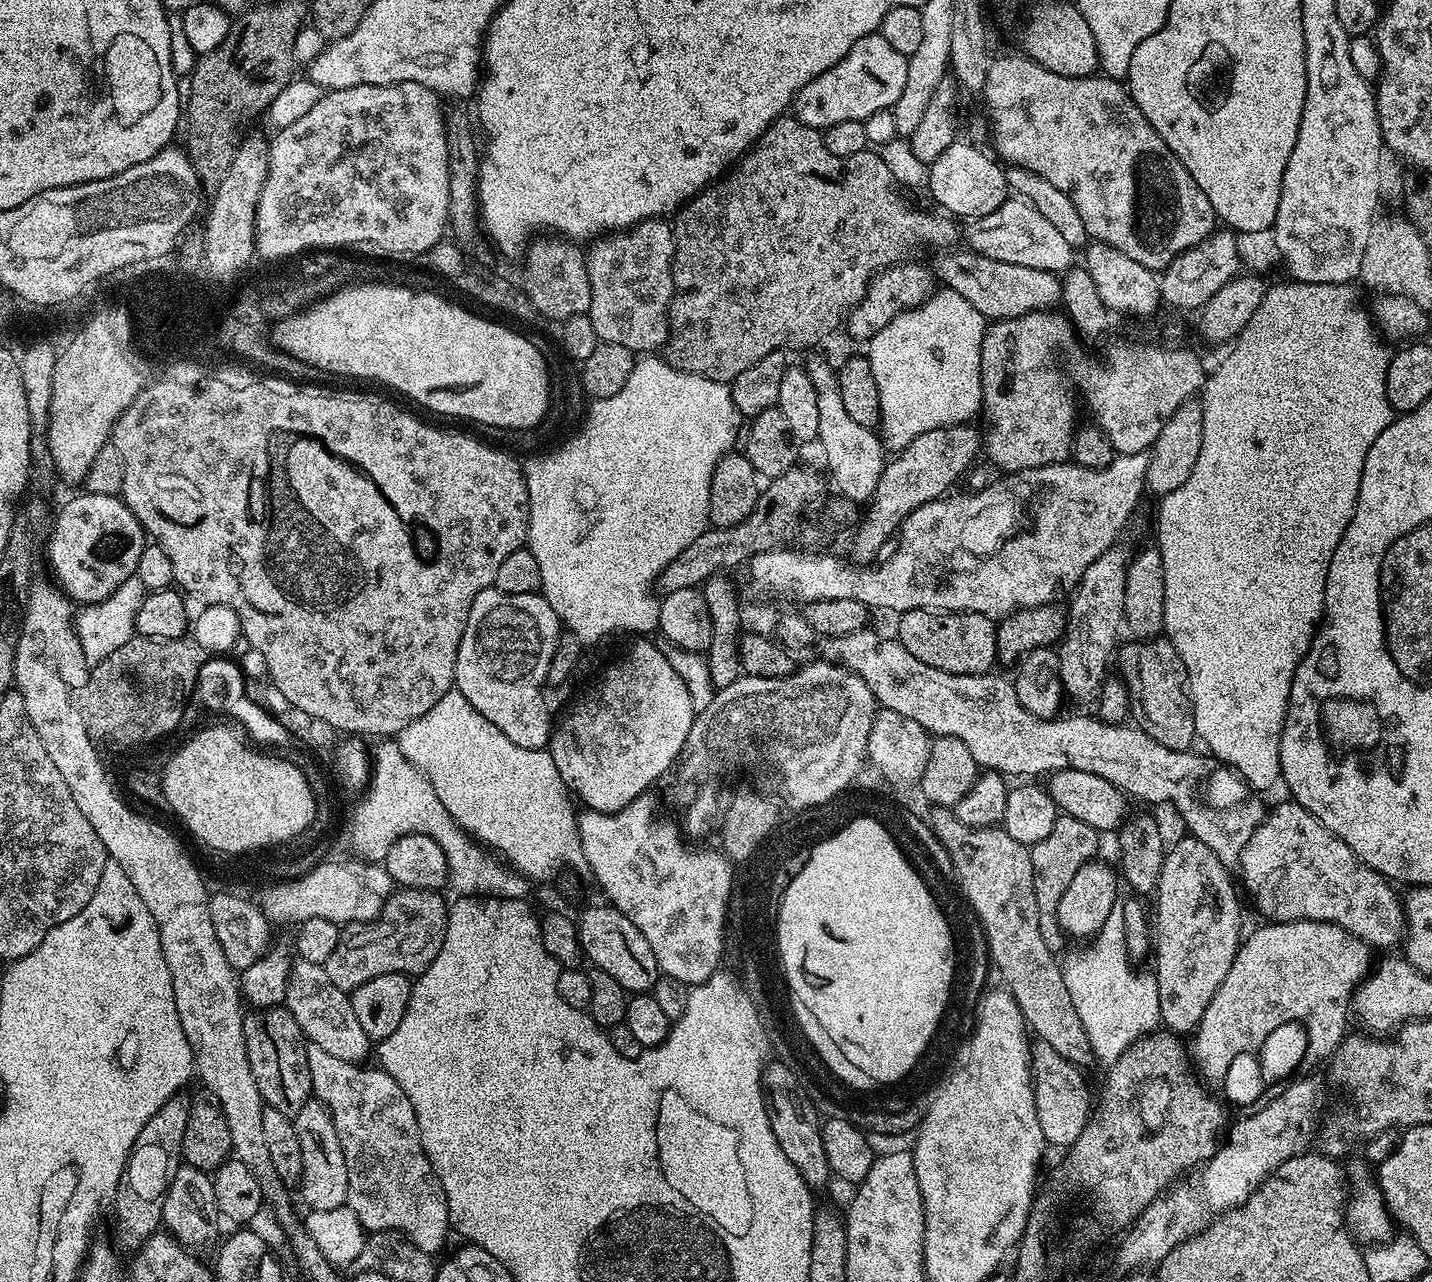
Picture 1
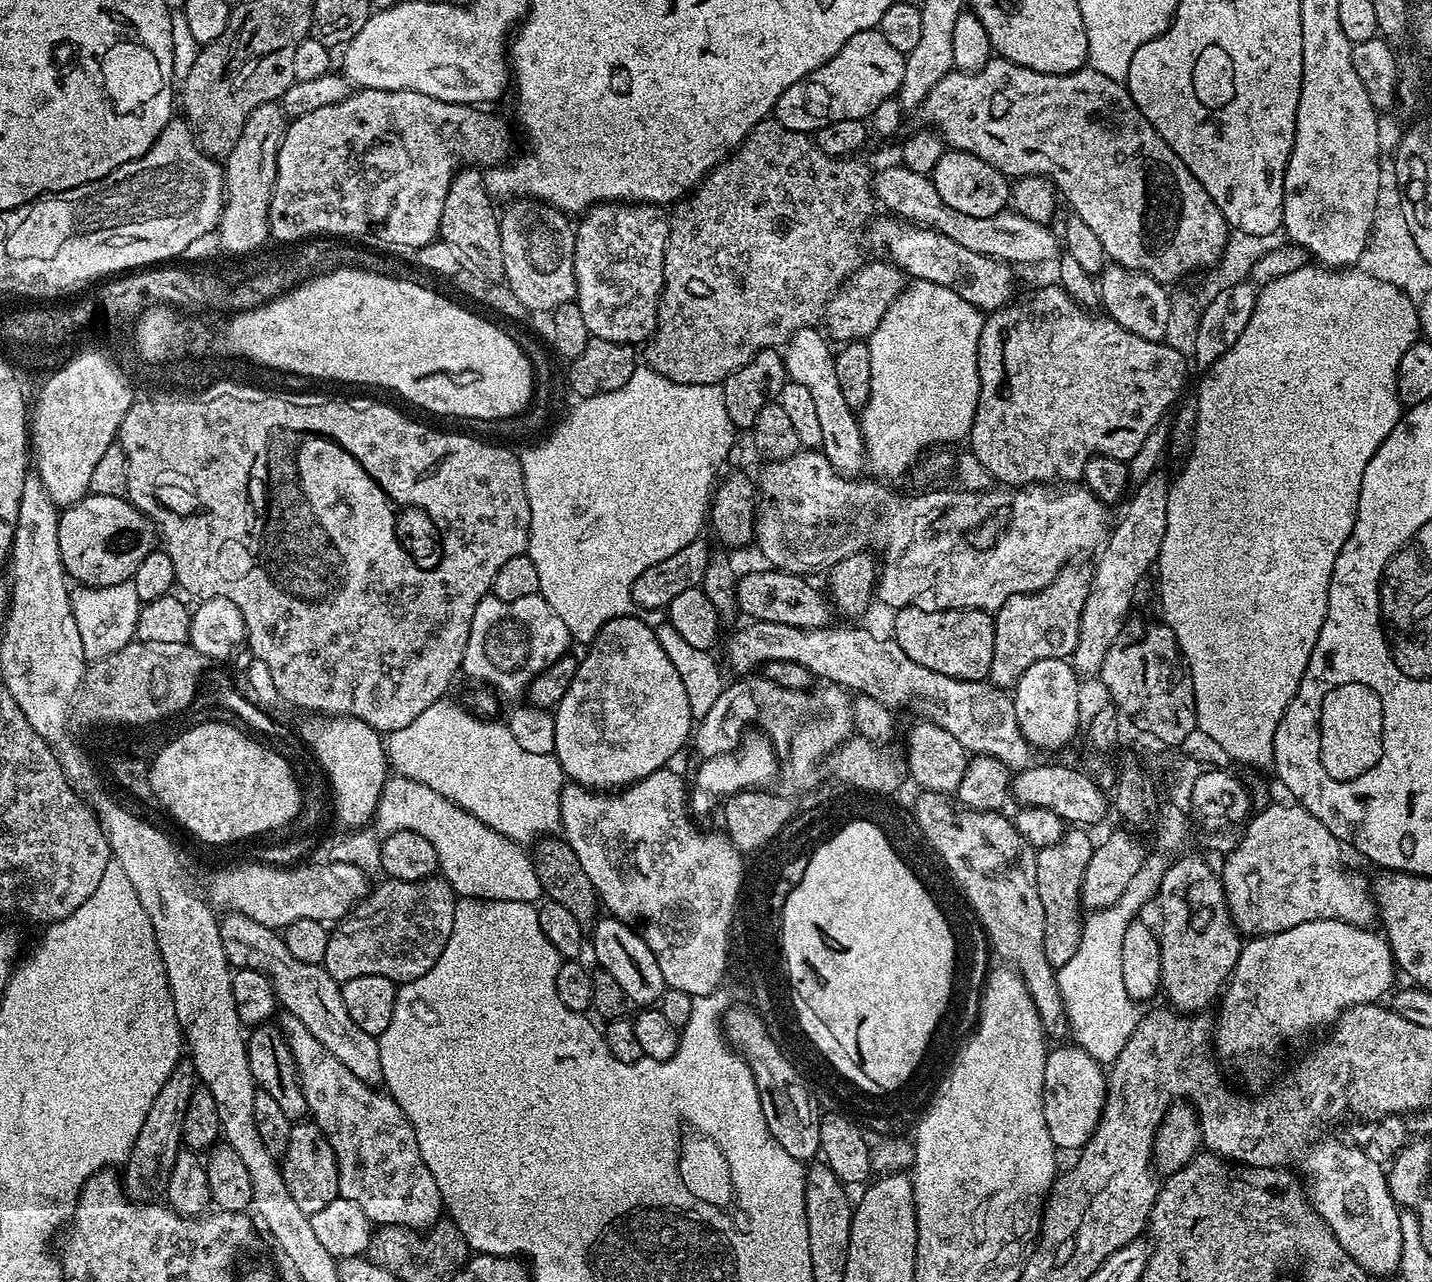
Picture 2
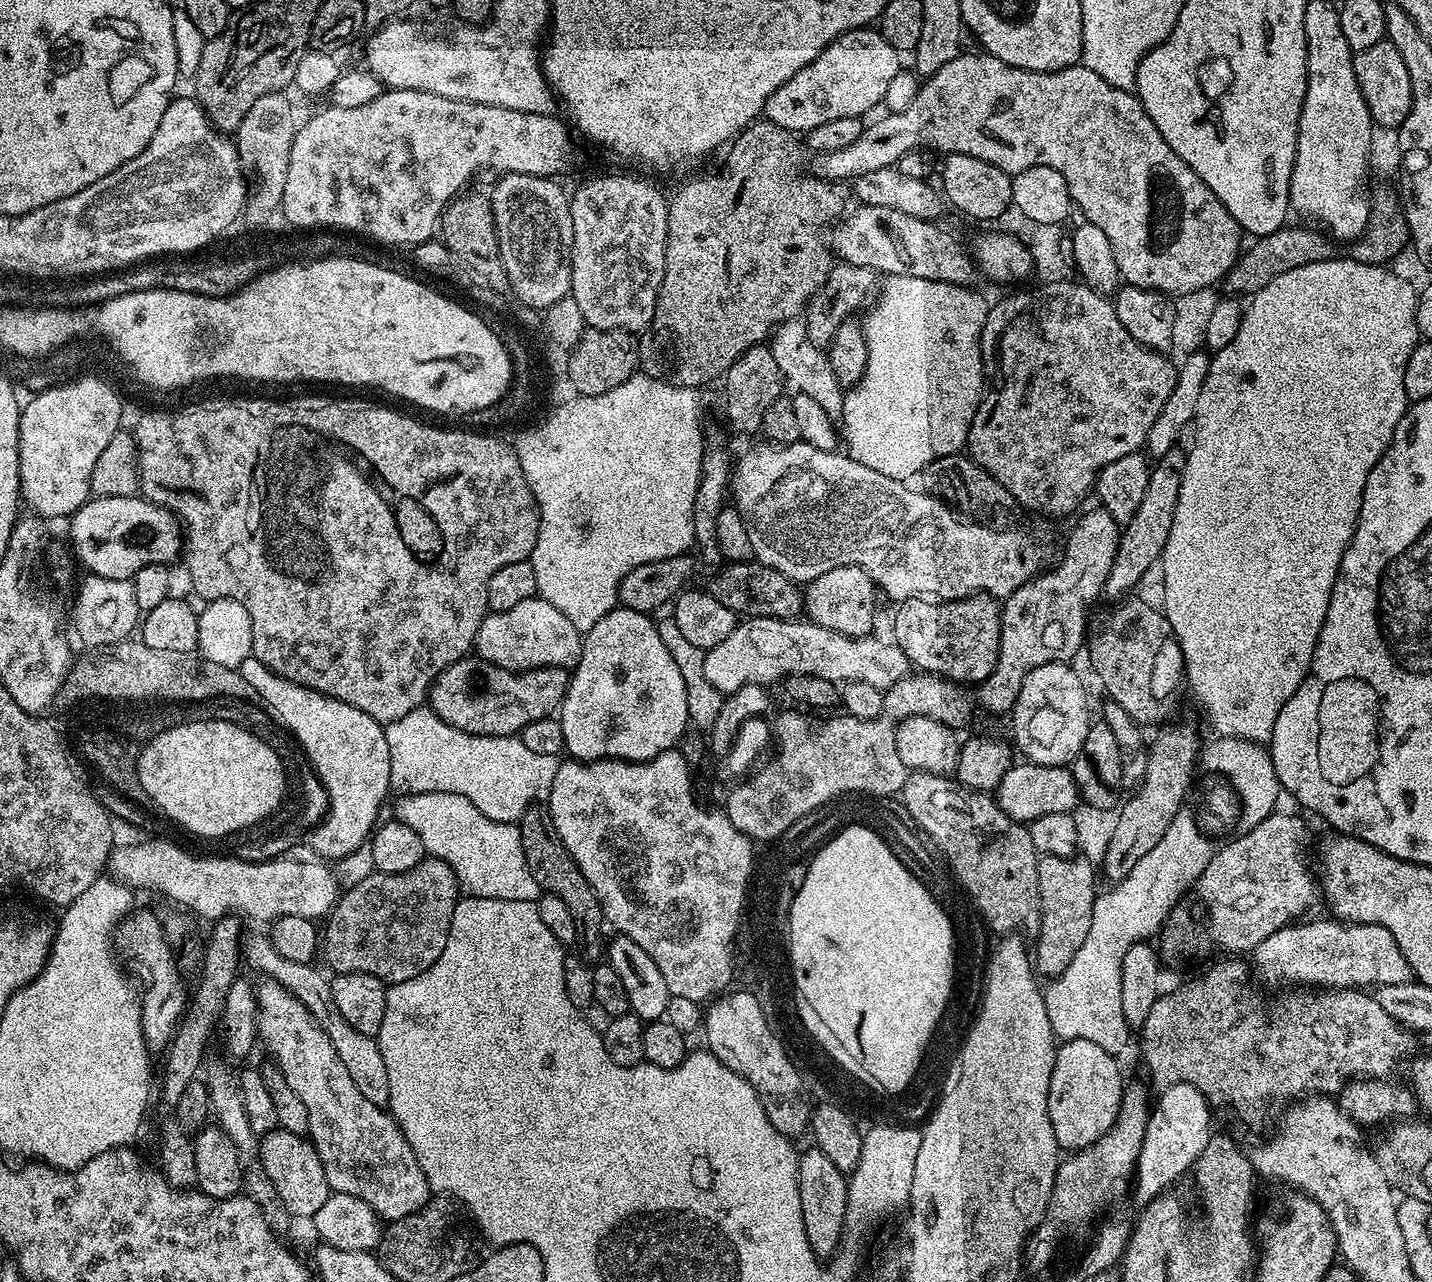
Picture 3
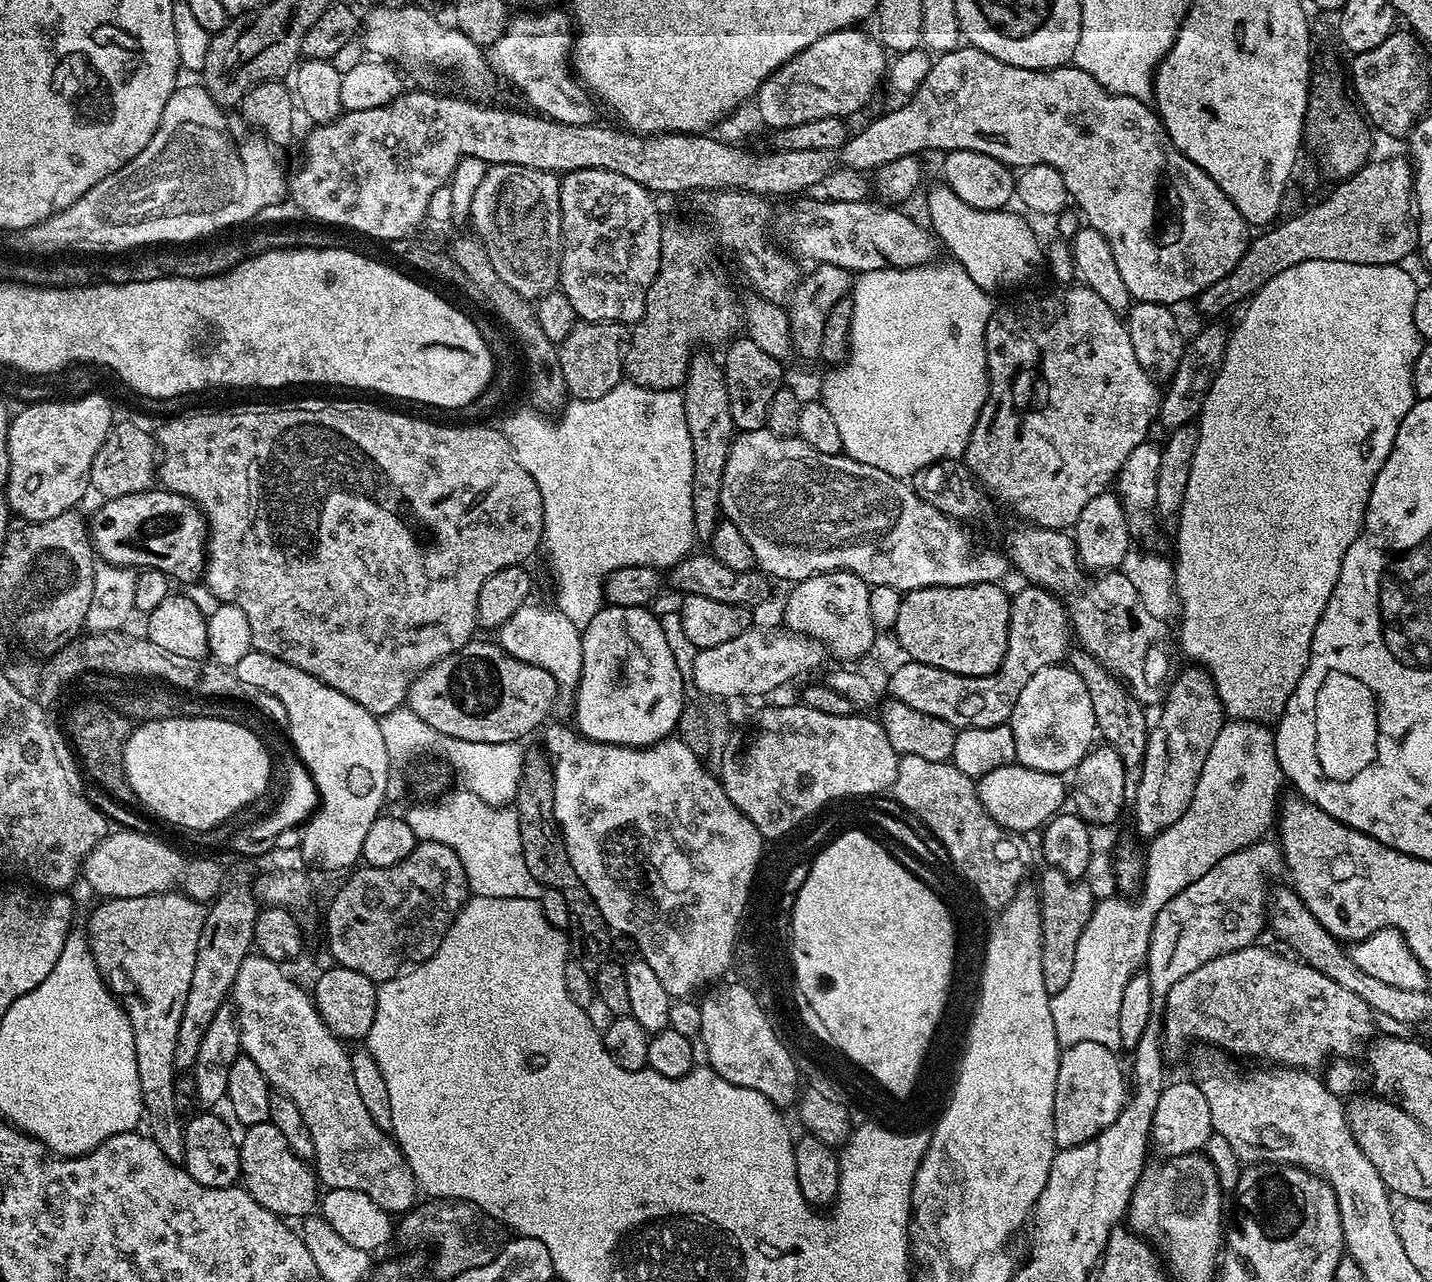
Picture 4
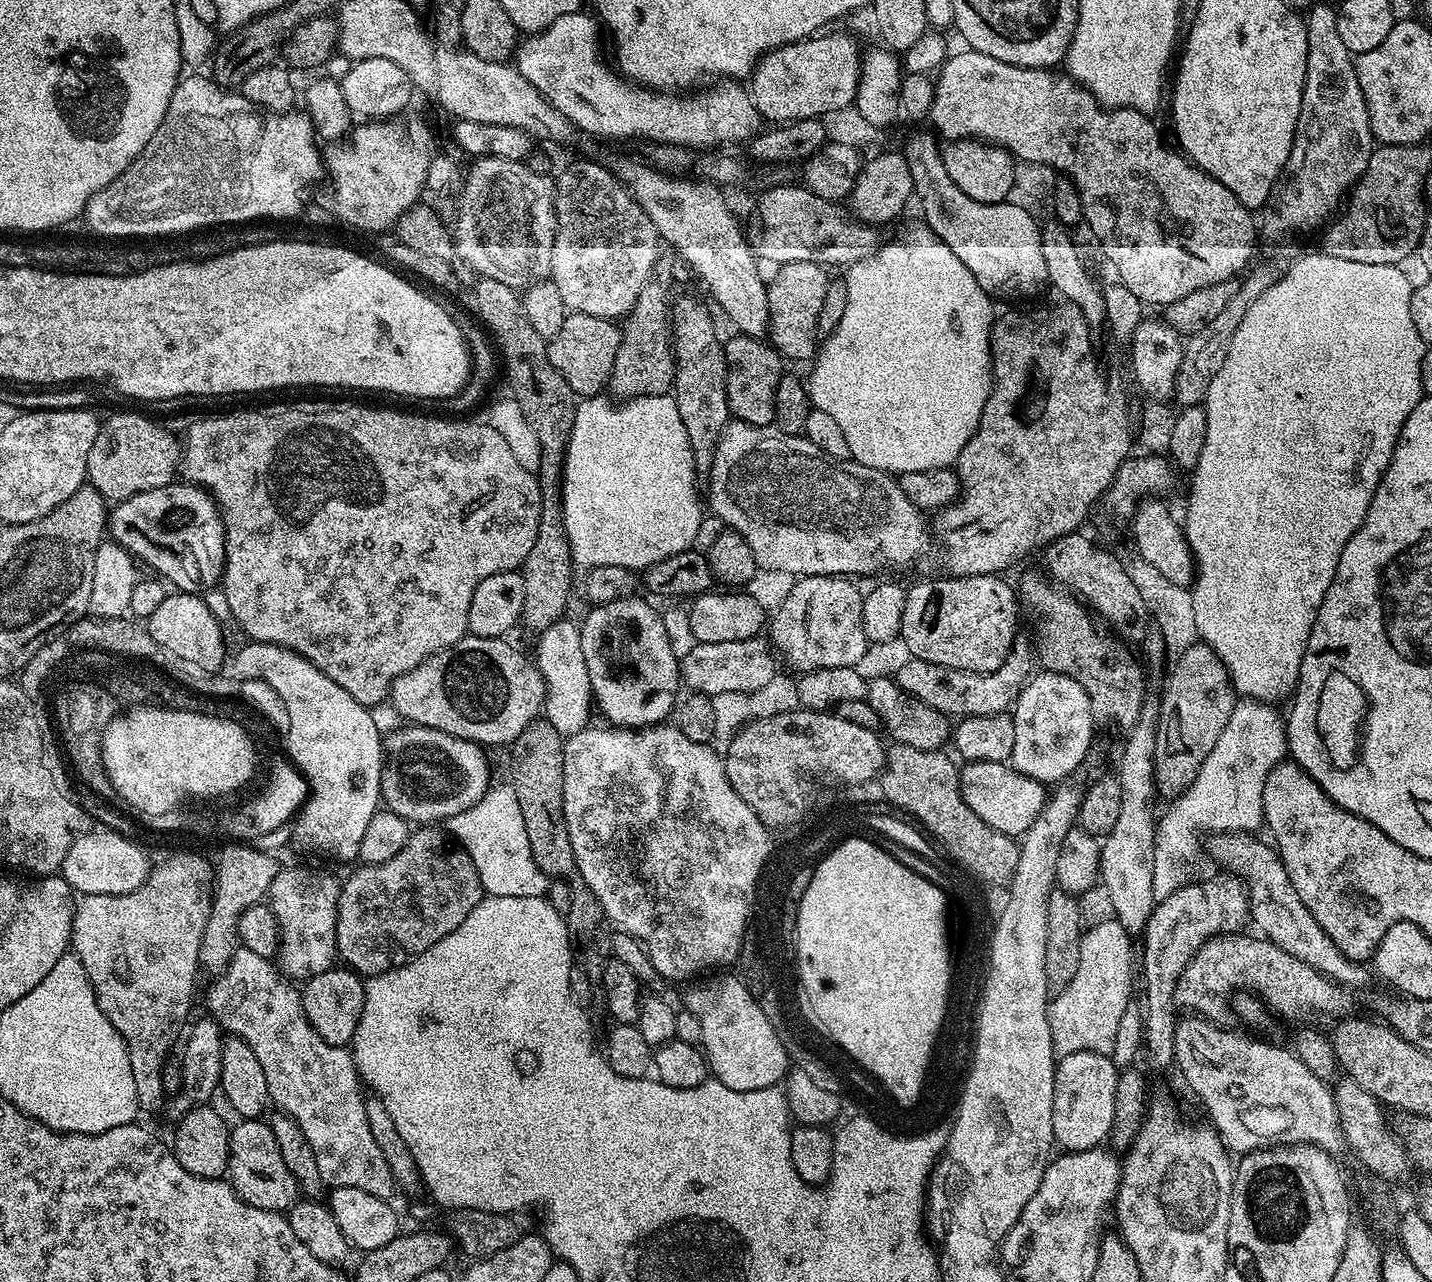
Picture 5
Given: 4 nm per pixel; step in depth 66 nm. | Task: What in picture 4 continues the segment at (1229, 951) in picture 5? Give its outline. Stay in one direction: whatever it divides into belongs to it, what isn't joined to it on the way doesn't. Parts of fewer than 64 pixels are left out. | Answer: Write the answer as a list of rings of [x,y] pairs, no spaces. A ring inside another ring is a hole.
[[[1257,942],[1246,946],[1242,950],[1222,954],[1218,958],[1206,962],[1206,966],[1198,966],[1198,970],[1186,974],[1186,978],[1181,978],[1179,982],[1174,982],[1174,986],[1170,986],[1170,994],[1166,998],[1166,1006],[1164,1007],[1163,1041],[1165,1049],[1169,1053],[1180,1052],[1191,1040],[1201,1040],[1199,1042],[1201,1045],[1219,1048],[1236,1058],[1249,1056],[1252,1060],[1260,1060],[1256,1062],[1267,1062],[1272,1066],[1302,1068],[1305,1070],[1323,1069],[1333,1057],[1358,1057],[1356,1055],[1359,1054],[1360,1047],[1362,1047],[1362,1052],[1362,1049],[1374,1036],[1374,1033],[1372,1033],[1372,1019],[1374,1019],[1372,1007],[1366,1002],[1362,1002],[1362,998],[1358,998],[1358,994],[1354,994],[1354,990],[1346,990],[1346,986],[1338,986],[1338,982],[1334,982],[1334,978],[1326,978],[1326,974],[1314,970],[1309,964],[1305,964],[1303,960],[1293,959],[1291,955],[1288,955],[1289,957],[1283,956],[1282,953],[1275,952],[1272,948],[1263,948],[1262,945],[1263,943]]]

